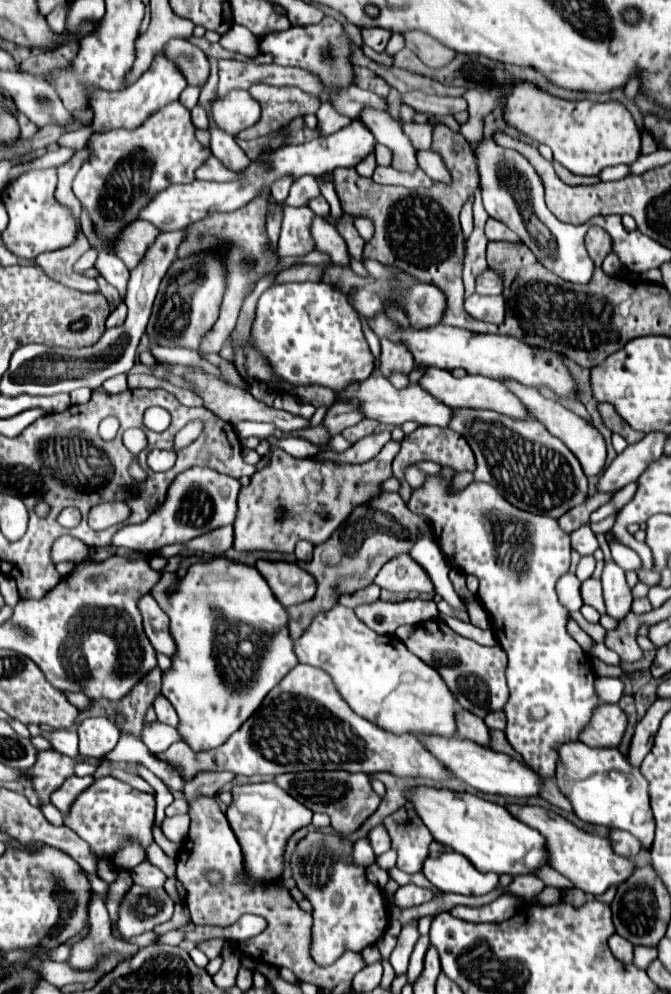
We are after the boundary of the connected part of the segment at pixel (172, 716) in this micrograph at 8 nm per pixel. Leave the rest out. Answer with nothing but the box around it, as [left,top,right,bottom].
[153,695,179,727]

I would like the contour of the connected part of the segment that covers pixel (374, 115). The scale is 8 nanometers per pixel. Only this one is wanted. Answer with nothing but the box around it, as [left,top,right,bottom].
[361,111,419,171]

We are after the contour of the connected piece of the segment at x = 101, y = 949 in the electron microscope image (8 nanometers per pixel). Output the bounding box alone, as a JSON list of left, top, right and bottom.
[69,893,137,971]

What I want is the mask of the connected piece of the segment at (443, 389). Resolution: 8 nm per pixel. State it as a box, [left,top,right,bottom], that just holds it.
[419,367,535,419]

